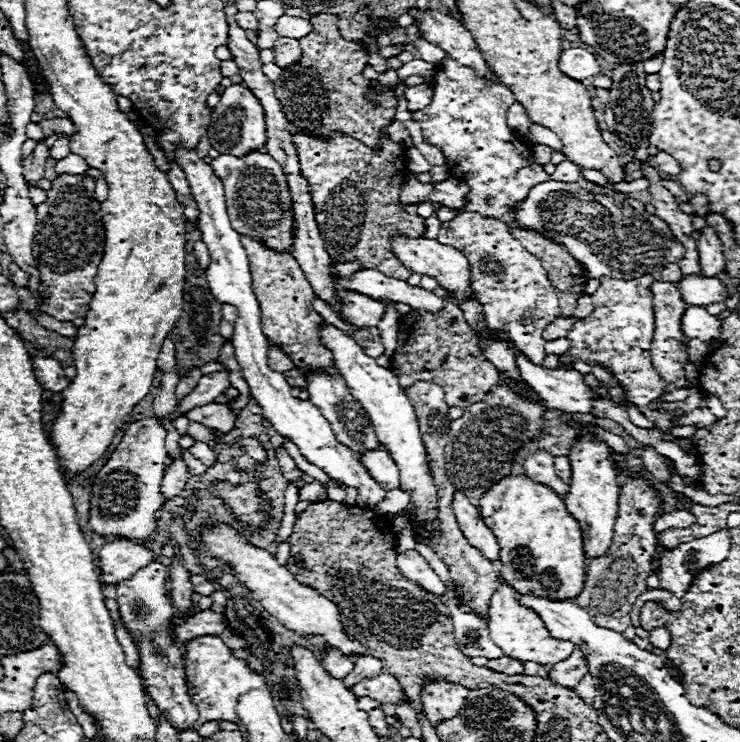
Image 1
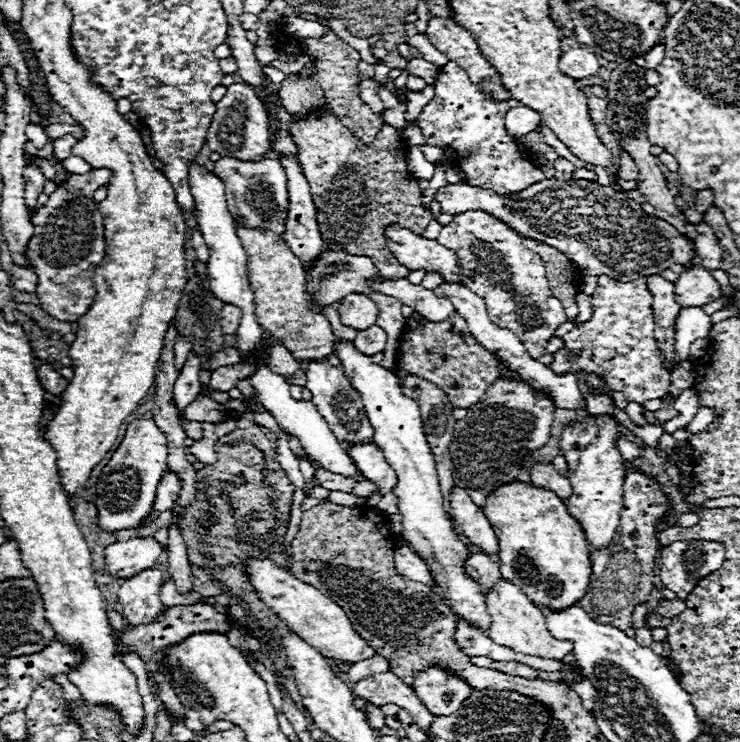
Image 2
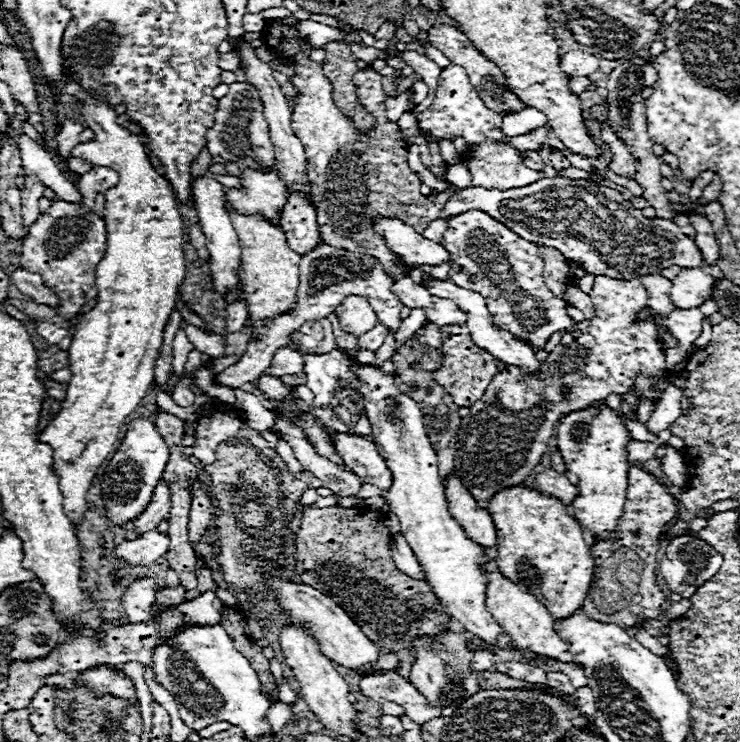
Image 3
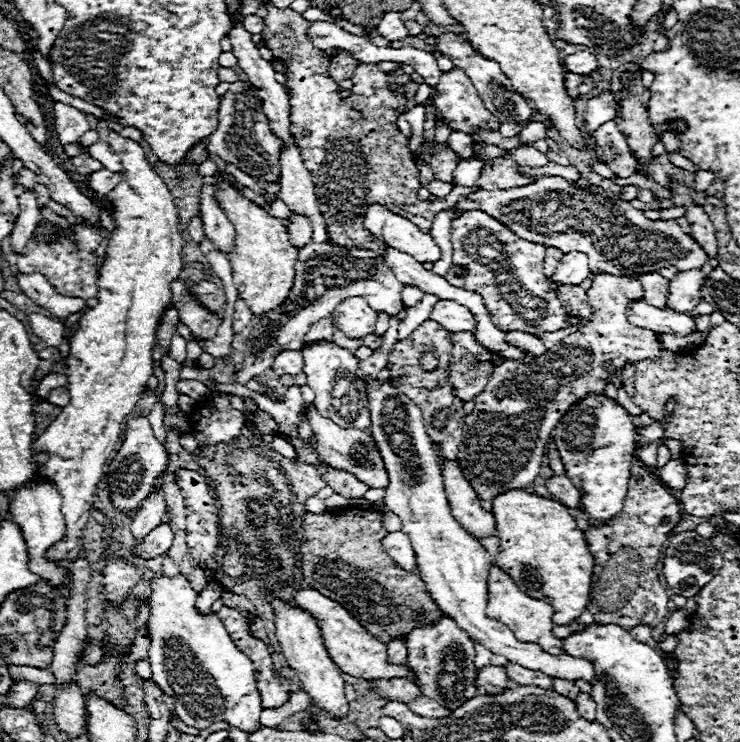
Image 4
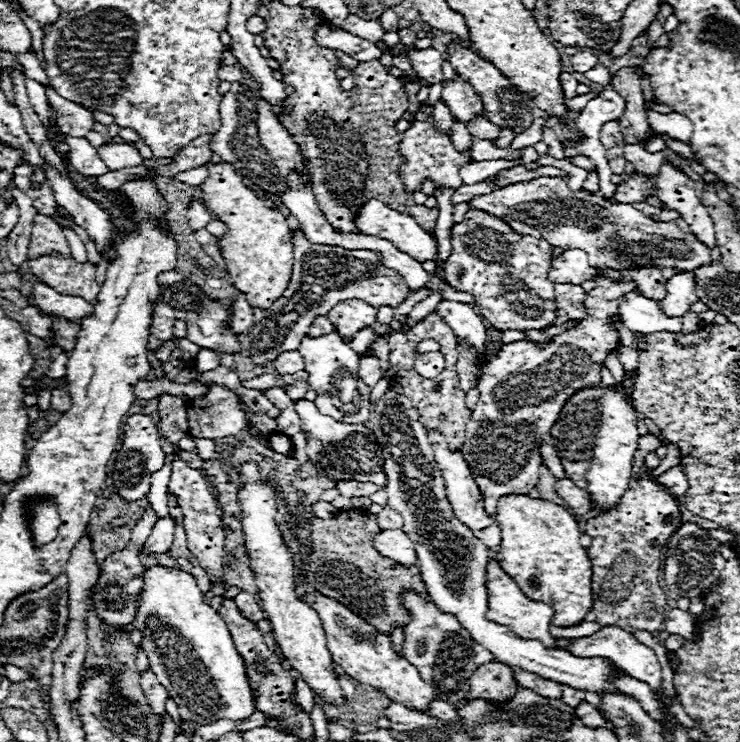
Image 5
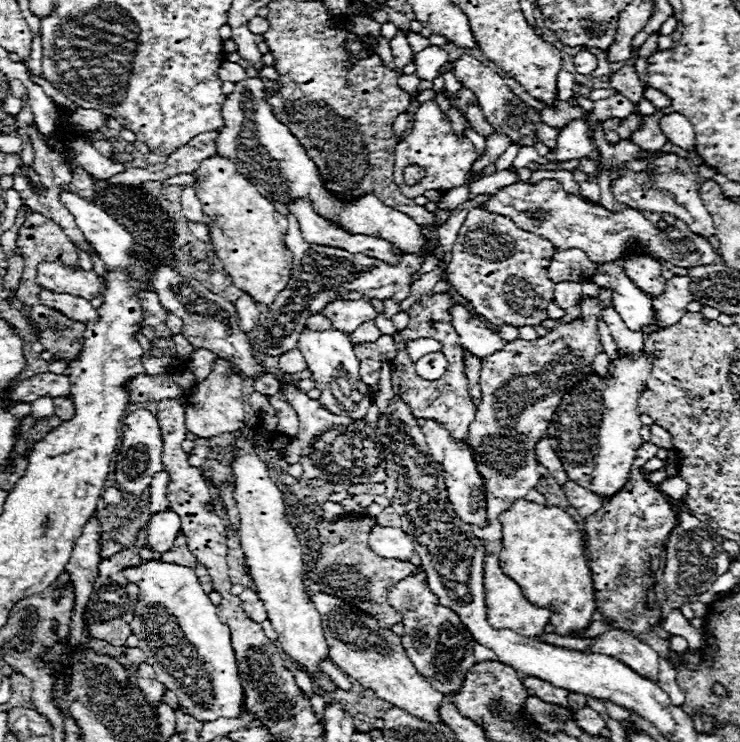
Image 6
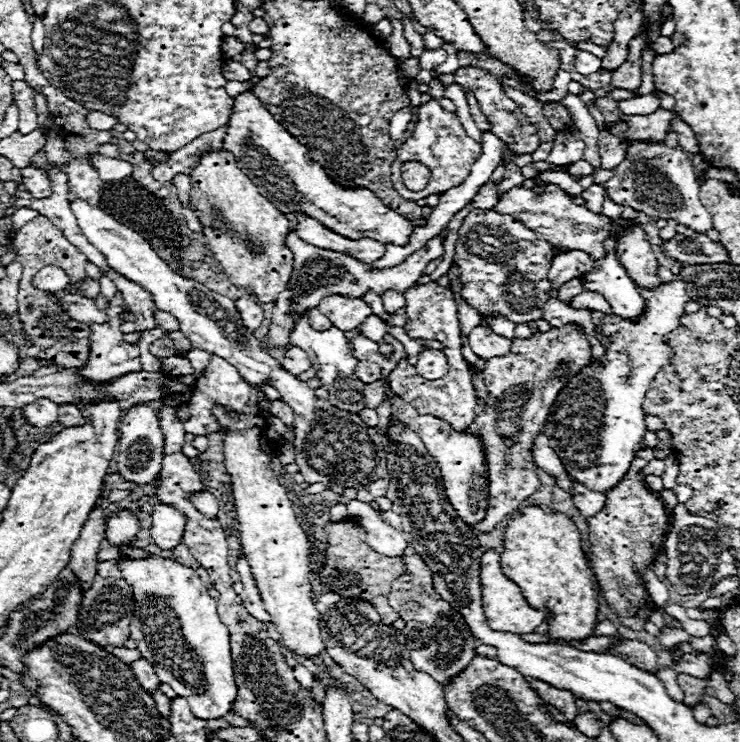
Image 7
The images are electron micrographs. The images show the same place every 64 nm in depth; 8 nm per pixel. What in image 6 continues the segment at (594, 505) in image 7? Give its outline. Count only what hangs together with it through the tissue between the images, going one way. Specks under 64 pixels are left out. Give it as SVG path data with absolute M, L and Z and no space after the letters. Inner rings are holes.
M568 480L566 484L562 484L562 492L568 498L568 502L578 510L578 514L582 518L590 516L592 512L596 512L598 508L602 508L602 498L582 486L578 486L576 482Z

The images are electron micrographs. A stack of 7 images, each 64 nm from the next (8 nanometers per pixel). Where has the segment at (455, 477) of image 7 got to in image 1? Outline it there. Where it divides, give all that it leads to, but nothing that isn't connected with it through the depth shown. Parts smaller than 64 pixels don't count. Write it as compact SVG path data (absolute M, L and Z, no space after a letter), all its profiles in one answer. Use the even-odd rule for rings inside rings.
M456 492L454 494L454 502L452 502L452 510L454 510L454 516L458 520L458 526L464 534L464 538L468 540L468 544L476 546L476 550L490 562L496 562L500 556L498 556L498 540L496 536L492 534L492 530L484 524L480 512L476 506L470 504L470 500L462 494L462 492Z

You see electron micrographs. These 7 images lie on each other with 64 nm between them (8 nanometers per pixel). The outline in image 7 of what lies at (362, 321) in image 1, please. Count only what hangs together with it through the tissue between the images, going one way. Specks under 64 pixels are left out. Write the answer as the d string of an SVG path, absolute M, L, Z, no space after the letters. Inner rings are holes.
M328 296L320 302L318 308L342 332L358 328L372 314L372 308L362 298L346 296Z

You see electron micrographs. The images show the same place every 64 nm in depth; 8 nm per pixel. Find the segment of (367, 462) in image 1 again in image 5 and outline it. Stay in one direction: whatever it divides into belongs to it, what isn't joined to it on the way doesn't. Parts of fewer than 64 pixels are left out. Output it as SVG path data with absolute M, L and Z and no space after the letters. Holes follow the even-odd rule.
M310 400L296 402L296 412L300 414L302 430L308 434L306 454L318 470L322 470L328 478L334 480L358 480L372 482L380 488L386 486L386 474L382 470L382 448L376 442L376 436L372 436L372 432L366 426L336 422L334 418L320 414L316 404Z

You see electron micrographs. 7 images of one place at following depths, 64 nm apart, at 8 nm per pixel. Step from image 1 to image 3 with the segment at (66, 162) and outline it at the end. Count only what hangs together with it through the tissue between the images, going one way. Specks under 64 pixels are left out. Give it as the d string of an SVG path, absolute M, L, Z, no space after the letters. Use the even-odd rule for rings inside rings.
M68 158L68 166L70 166L70 170L72 172L76 172L76 174L86 174L86 172L90 172L92 170L92 164L90 162L86 162L86 160L82 160L82 158Z

